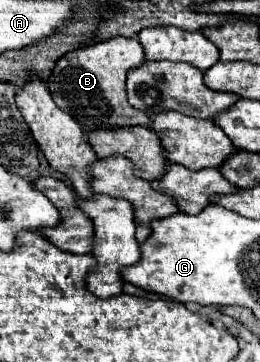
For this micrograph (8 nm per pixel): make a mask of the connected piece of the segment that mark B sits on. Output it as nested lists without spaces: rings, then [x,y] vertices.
[[[116,36],[110,40],[94,42],[88,48],[68,52],[56,62],[48,78],[48,90],[56,106],[70,114],[84,130],[150,126],[152,120],[148,114],[132,108],[126,98],[126,74],[144,62],[144,48],[138,38]]]

